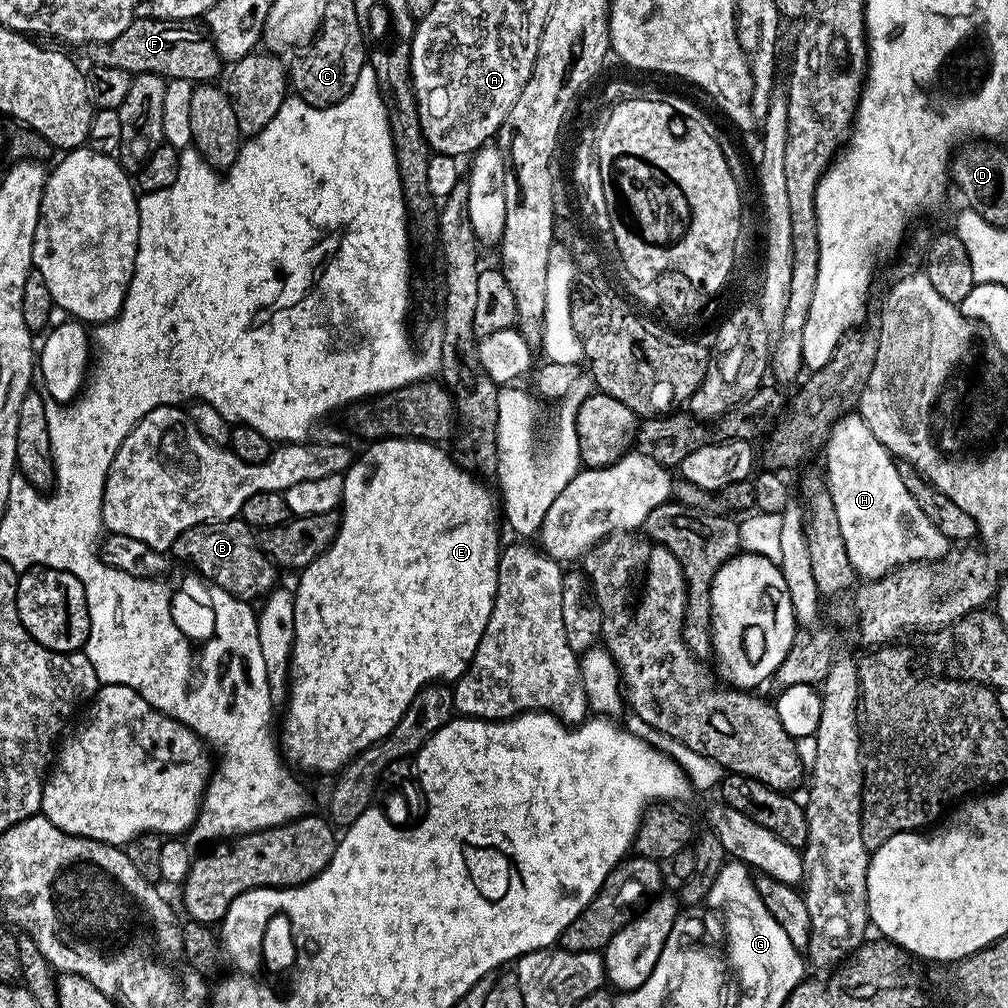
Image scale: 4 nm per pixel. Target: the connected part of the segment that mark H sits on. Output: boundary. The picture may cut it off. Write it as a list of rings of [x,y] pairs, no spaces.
[[[845,414],[841,416],[832,425],[828,435],[828,443],[822,449],[823,456],[824,464],[828,467],[828,472],[826,471],[828,489],[832,495],[834,510],[838,510],[838,526],[842,526],[842,542],[846,542],[846,554],[850,558],[852,569],[856,571],[857,577],[863,578],[865,581],[876,580],[879,576],[885,576],[887,572],[893,572],[895,568],[899,568],[902,564],[935,562],[943,560],[945,556],[949,555],[950,542],[946,538],[946,534],[942,534],[942,530],[938,530],[938,526],[934,526],[934,522],[930,522],[930,518],[926,518],[926,514],[922,514],[922,506],[918,506],[918,502],[914,502],[910,490],[906,490],[906,482],[904,481],[902,471],[900,472],[901,465],[897,463],[888,448],[882,446],[882,442],[878,442],[878,438],[874,438],[874,430],[870,430],[870,426],[866,426],[866,422],[862,417],[858,414]]]

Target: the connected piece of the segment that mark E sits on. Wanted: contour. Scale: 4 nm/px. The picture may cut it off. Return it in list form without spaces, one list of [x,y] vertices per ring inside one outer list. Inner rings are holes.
[[[374,440],[367,447],[361,456],[359,453],[358,459],[348,471],[343,473],[344,499],[339,513],[340,529],[334,542],[299,573],[300,581],[294,584],[294,646],[288,667],[288,698],[283,709],[284,729],[278,732],[278,744],[289,765],[297,764],[308,772],[339,773],[359,752],[392,733],[402,714],[406,714],[406,706],[410,706],[424,685],[459,680],[474,658],[476,641],[482,638],[484,624],[490,622],[498,586],[502,512],[497,497],[492,497],[491,490],[480,481],[483,479],[457,464],[451,451],[443,452],[439,443],[430,440]]]

